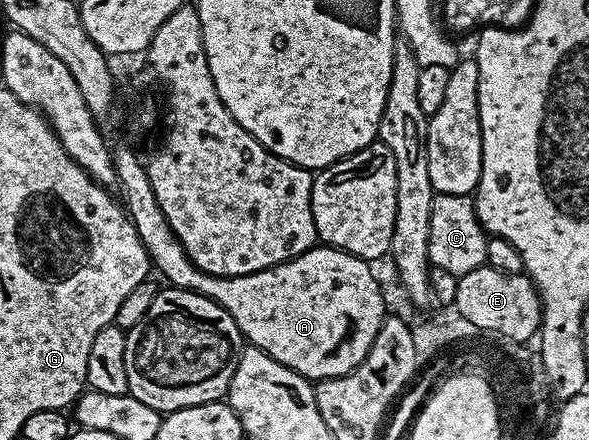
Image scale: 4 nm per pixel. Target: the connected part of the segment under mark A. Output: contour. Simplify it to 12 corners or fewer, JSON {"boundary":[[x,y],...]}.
{"boundary":[[127,146],[117,191],[150,265],[305,379],[362,364],[372,263],[316,244],[232,278],[192,262]]}

